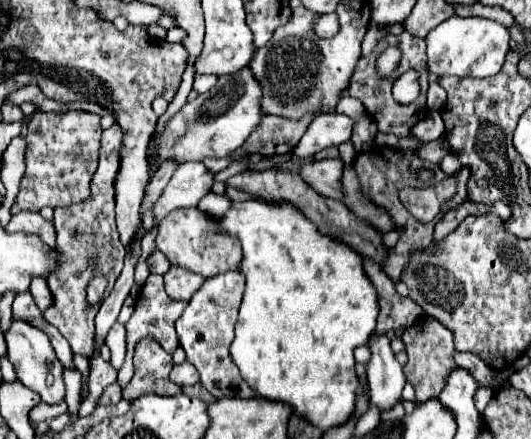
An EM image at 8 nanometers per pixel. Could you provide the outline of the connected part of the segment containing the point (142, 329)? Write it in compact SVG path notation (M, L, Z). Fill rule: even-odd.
M150 275L148 281L144 283L140 295L138 295L138 301L136 301L136 307L134 307L134 313L132 317L125 325L126 329L126 356L124 365L120 367L118 371L118 385L120 387L126 387L130 383L134 375L134 365L133 365L133 355L135 351L135 346L142 339L142 337L156 337L156 341L168 351L172 353L176 347L178 347L178 335L175 329L175 322L182 313L184 309L188 307L188 301L172 301L166 291L164 291L164 281L160 275ZM160 301L168 307L164 309L164 305L160 305ZM162 315L162 317L160 317Z

